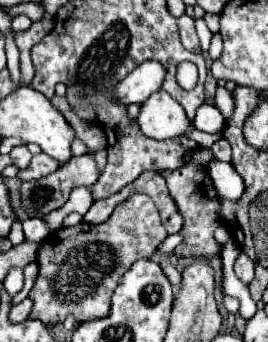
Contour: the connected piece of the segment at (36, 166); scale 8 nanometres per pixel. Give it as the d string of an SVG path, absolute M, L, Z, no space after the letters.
M38 153L32 157L30 165L26 169L20 169L18 171L18 179L26 181L26 179L38 179L38 177L44 177L48 173L52 173L54 169L58 169L58 161L54 161L52 157L48 157L46 153Z

